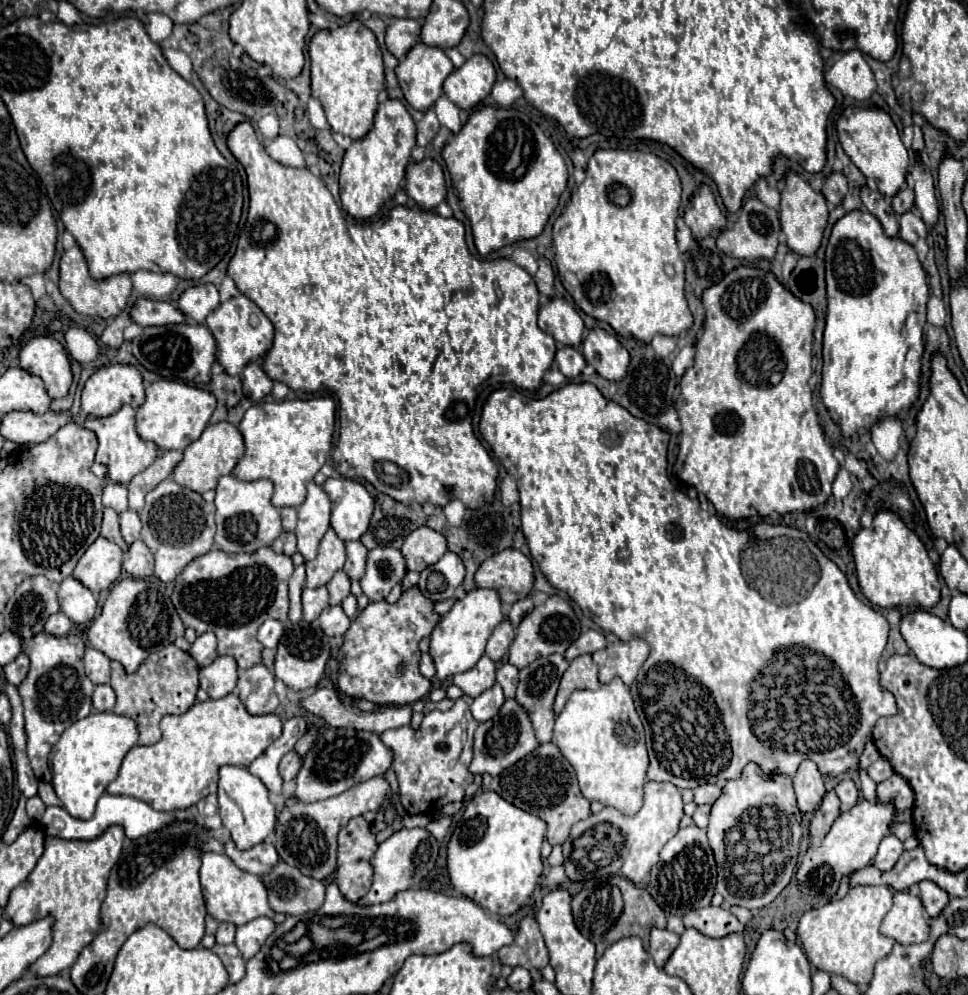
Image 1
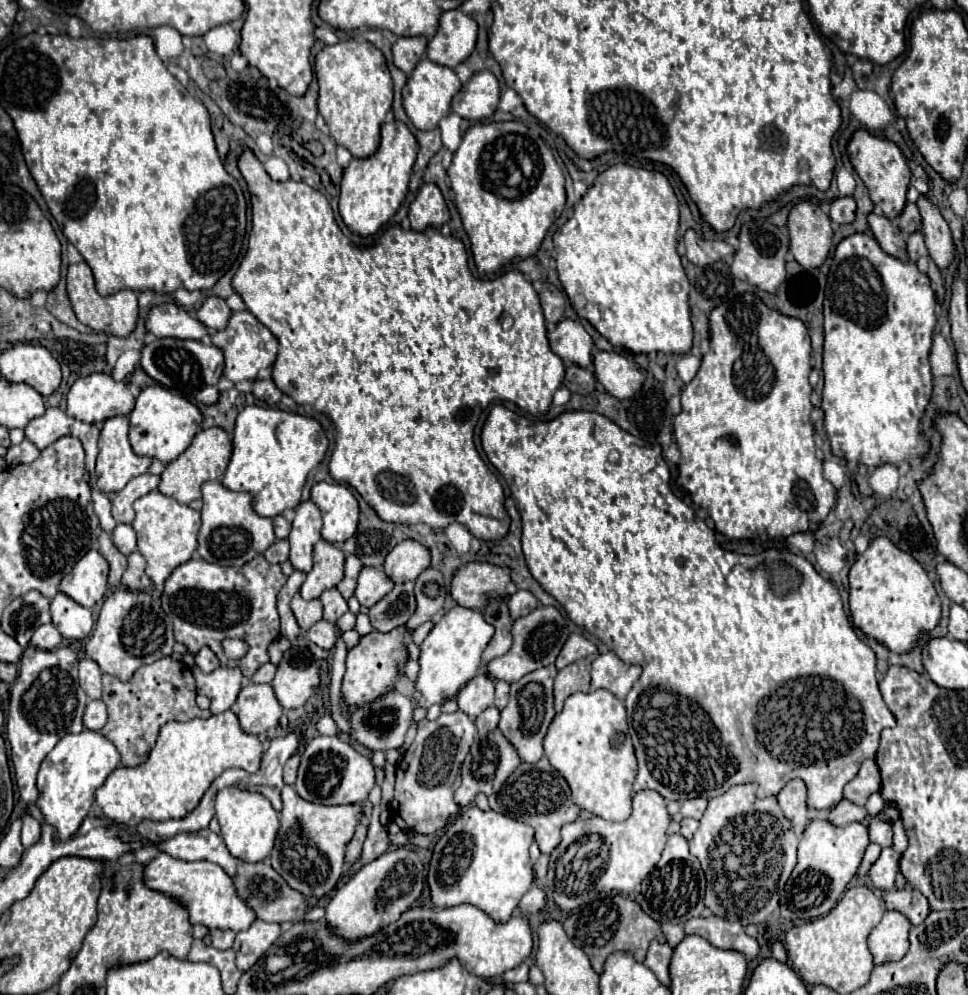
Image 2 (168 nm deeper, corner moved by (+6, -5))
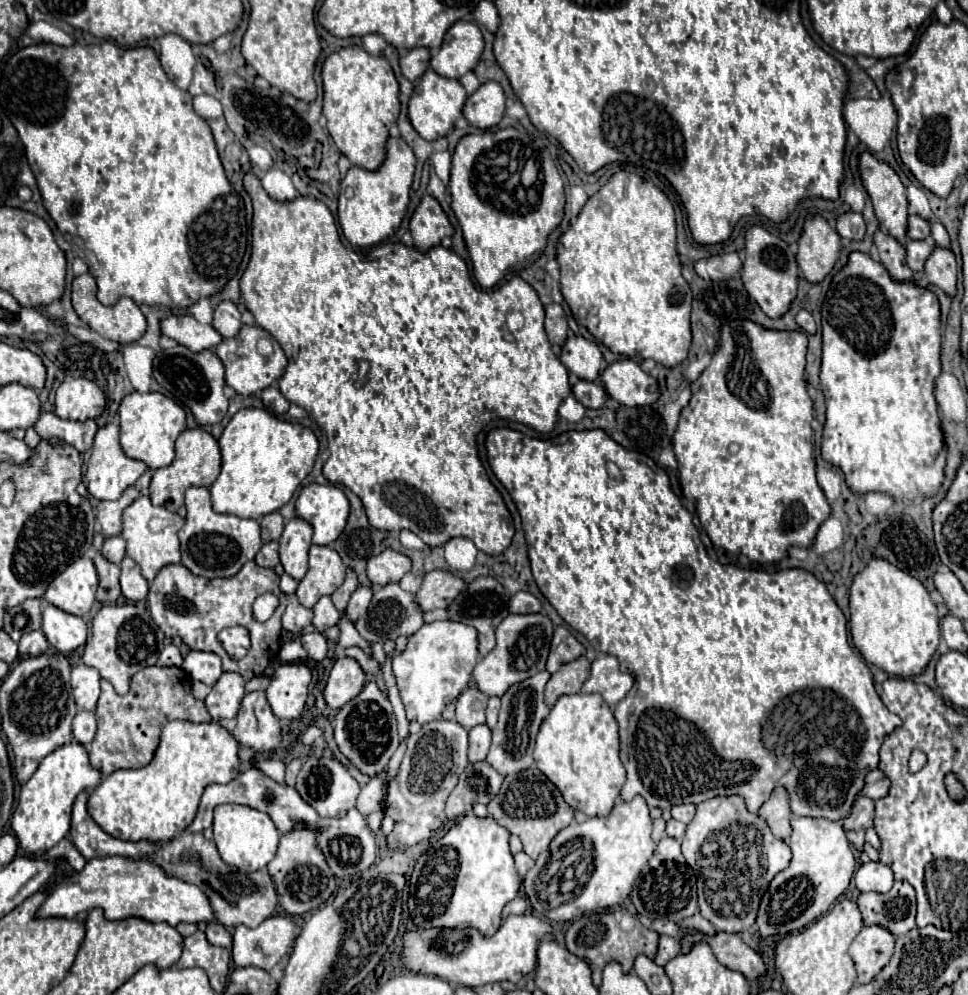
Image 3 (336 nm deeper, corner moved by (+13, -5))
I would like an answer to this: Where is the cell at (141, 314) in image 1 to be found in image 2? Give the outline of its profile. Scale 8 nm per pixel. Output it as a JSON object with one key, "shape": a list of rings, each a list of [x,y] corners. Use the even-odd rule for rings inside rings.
{"shape":[[[164,302],[150,308],[146,316],[146,330],[156,338],[190,338],[200,340],[208,330],[184,308],[174,302]]]}

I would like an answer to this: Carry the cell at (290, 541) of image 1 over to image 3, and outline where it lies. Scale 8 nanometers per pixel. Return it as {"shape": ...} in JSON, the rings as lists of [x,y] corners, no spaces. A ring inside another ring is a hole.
{"shape":[[[267,542],[255,556],[255,562],[263,568],[275,568],[279,564],[279,542]]]}

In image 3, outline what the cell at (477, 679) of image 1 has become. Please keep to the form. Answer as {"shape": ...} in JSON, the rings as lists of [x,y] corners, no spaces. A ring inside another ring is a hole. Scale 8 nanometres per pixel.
{"shape":[[[467,688],[461,692],[457,698],[457,722],[465,728],[471,730],[473,726],[479,726],[485,722],[485,708],[487,708],[487,696],[477,690],[477,688]]]}

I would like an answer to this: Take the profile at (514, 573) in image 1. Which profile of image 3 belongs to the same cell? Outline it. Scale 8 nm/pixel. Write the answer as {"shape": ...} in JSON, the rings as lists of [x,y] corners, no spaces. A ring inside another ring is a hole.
{"shape":[[[433,570],[423,576],[421,588],[415,592],[415,602],[423,612],[447,608],[451,600],[465,588],[467,584],[461,578],[453,576],[451,572]]]}

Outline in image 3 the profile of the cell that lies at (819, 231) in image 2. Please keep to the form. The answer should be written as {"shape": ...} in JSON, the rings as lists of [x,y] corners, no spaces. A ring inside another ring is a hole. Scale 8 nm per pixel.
{"shape":[[[815,214],[805,220],[805,230],[799,240],[797,264],[809,282],[821,282],[835,266],[841,254],[841,238],[825,218]]]}

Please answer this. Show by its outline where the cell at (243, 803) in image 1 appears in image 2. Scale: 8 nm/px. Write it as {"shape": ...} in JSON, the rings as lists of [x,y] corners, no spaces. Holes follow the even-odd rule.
{"shape":[[[238,786],[222,788],[216,796],[216,818],[220,822],[222,838],[232,856],[244,862],[260,862],[270,856],[280,824],[278,824],[278,814],[268,798],[264,798],[254,790]]]}

